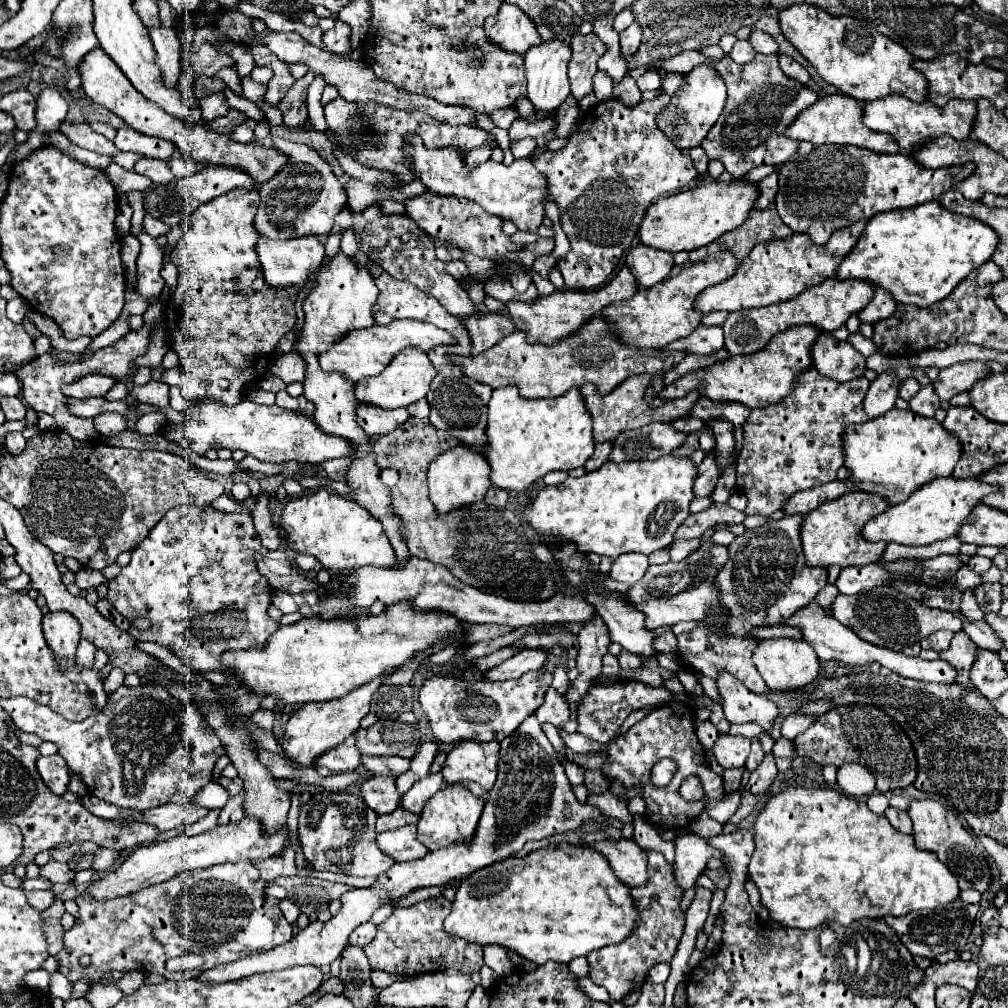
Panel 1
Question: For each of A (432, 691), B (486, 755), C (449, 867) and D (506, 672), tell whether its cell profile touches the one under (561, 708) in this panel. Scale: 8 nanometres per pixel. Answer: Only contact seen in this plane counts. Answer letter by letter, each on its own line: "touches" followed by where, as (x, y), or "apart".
A: touches (543, 699)
B: apart
C: touches (537, 718)
D: apart

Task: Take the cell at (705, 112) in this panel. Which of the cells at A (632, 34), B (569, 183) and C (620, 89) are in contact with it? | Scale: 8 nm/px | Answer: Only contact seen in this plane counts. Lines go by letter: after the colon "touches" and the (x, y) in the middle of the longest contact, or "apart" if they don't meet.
A: apart
B: touches (662, 131)
C: apart

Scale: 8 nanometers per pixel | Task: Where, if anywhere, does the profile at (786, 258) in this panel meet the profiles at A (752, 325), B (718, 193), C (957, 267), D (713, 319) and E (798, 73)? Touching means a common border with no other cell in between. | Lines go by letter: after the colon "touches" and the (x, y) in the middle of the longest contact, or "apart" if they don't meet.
A: touches (785, 300)
B: apart
C: touches (850, 249)
D: touches (715, 311)
E: apart

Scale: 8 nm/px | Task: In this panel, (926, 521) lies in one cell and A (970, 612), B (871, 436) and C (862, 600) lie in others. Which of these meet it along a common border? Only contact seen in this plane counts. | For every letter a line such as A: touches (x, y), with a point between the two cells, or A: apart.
A: apart
B: touches (919, 488)
C: apart

